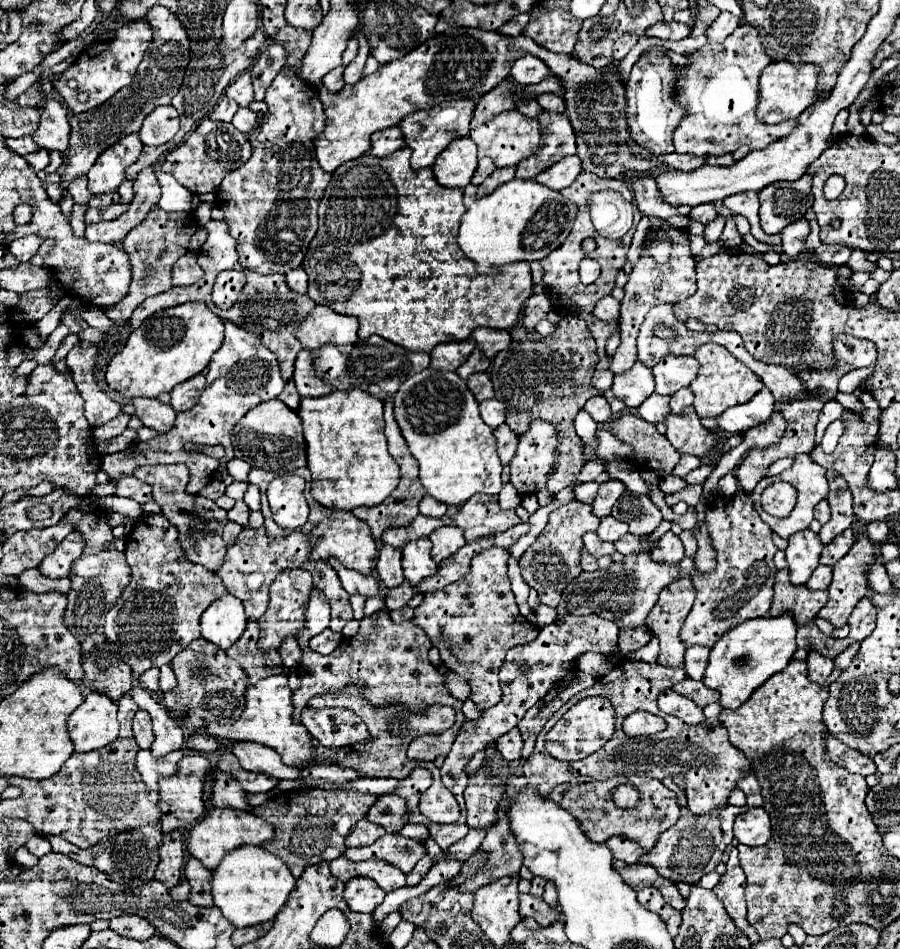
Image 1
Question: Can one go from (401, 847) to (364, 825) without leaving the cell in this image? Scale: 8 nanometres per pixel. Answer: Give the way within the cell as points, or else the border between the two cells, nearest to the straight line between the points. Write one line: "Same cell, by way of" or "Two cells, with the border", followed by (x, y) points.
Two cells, with the border (347, 847), (369, 846), (370, 844), (373, 844), (376, 840), (378, 840), (378, 838), (385, 836), (387, 833)

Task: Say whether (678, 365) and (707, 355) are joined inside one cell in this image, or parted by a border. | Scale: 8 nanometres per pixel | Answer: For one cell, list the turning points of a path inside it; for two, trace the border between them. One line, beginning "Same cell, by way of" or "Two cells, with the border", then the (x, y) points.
Two cells, with the border (690, 387), (690, 384), (698, 375), (698, 370), (700, 369), (700, 363), (698, 362), (698, 360), (696, 360), (696, 357), (694, 355)

